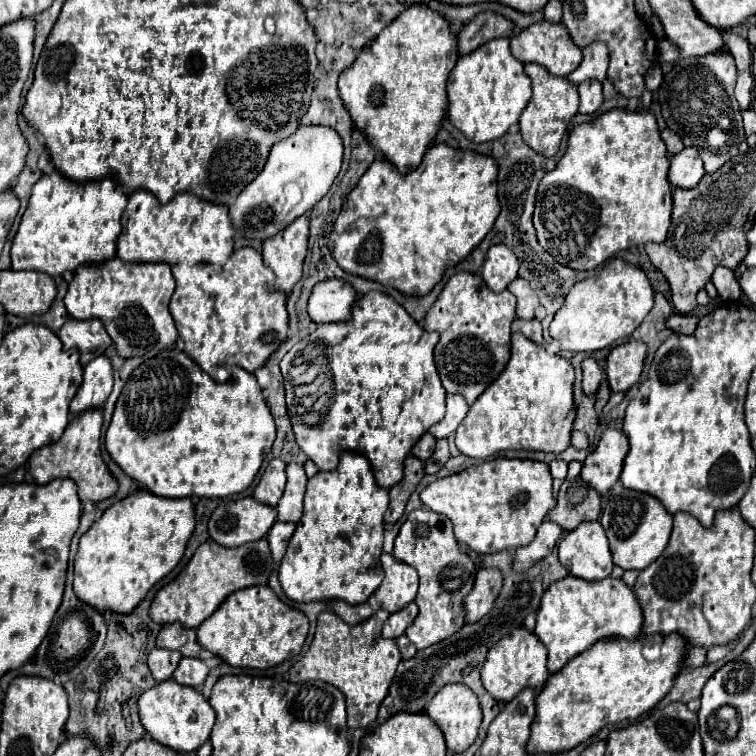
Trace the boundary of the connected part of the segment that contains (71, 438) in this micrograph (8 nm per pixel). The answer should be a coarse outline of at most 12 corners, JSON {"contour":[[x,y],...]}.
{"contour":[[99,408],[29,458],[35,482],[71,478],[81,502],[119,484],[101,456]]}

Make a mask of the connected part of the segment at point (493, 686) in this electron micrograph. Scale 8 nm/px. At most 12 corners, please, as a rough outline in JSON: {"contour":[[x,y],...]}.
{"contour":[[525,628],[503,636],[481,670],[487,692],[511,702],[549,678],[547,648]]}

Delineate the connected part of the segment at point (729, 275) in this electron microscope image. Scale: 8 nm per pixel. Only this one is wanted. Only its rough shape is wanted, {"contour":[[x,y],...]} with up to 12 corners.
{"contour":[[717,268],[713,284],[723,300],[743,294],[735,270]]}

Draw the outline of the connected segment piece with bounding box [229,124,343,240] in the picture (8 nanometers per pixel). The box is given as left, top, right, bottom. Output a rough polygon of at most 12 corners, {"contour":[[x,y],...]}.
{"contour":[[299,126],[229,206],[265,240],[307,214],[341,170],[333,128]]}

